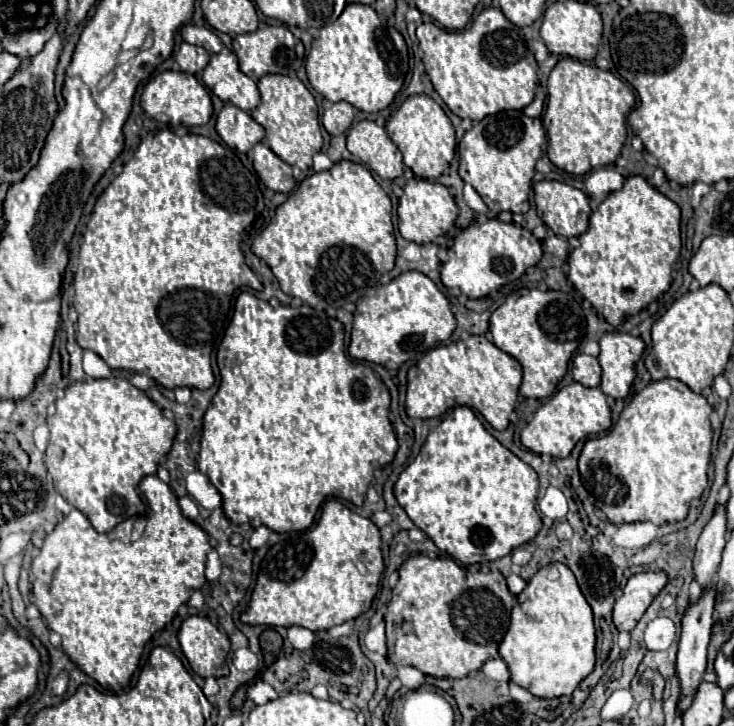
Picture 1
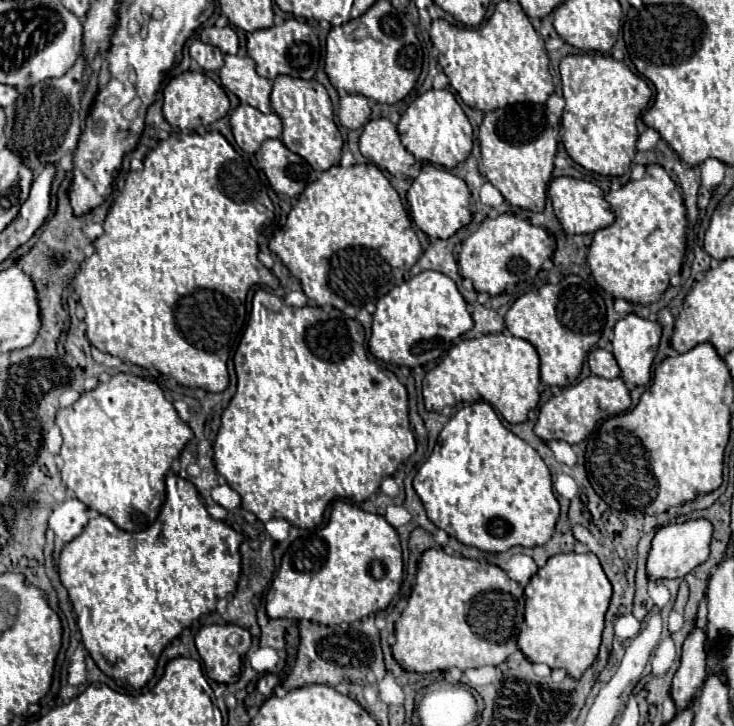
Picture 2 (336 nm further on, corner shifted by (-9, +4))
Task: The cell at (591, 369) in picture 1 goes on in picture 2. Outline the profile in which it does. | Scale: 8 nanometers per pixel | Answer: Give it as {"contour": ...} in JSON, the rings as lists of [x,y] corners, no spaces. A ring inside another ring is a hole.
{"contour":[[[593,348],[589,352],[589,368],[591,368],[591,374],[601,378],[617,378],[621,372],[613,354],[603,348]]]}

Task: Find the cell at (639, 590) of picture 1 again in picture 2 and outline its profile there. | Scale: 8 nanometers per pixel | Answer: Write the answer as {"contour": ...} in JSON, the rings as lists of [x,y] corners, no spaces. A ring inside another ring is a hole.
{"contour":[[[689,520],[683,524],[661,526],[651,542],[651,550],[647,556],[647,578],[649,580],[683,578],[695,566],[703,564],[709,556],[711,532],[713,532],[713,526],[709,524],[709,520]]]}

